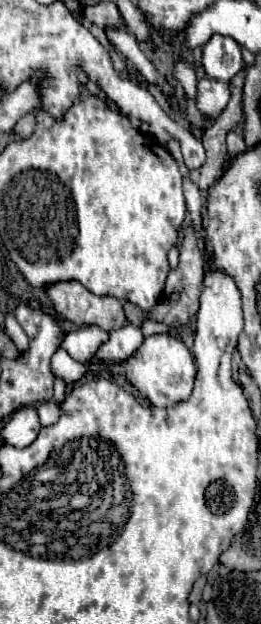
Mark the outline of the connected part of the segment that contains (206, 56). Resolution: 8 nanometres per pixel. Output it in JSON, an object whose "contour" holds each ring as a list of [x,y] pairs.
{"contour":[[[215,34],[203,46],[203,68],[209,78],[231,82],[231,78],[245,68],[241,46],[233,38],[223,38]]]}

